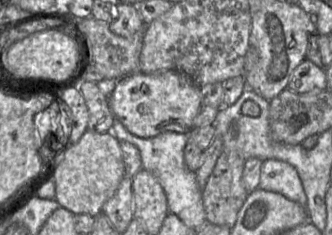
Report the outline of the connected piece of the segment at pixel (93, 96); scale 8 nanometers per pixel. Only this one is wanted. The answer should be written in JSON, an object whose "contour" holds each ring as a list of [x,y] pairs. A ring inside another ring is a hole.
{"contour":[[[83,81],[78,87],[89,110],[88,130],[95,133],[112,132],[114,115],[109,99],[100,91],[97,83]]]}

